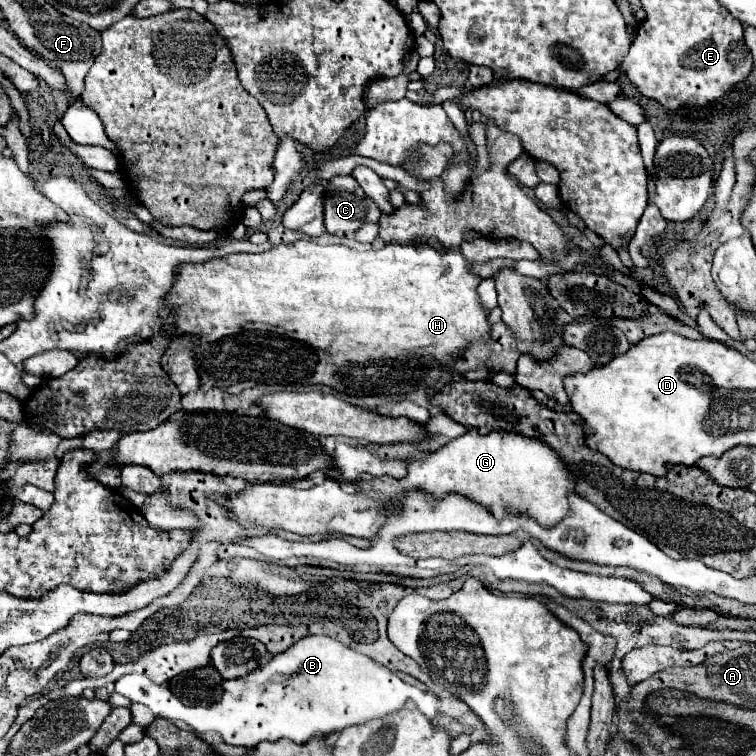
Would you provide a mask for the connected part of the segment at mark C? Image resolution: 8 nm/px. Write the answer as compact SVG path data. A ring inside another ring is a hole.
M337 176L327 182L325 226L329 234L351 236L363 224L379 222L381 214L353 176Z

